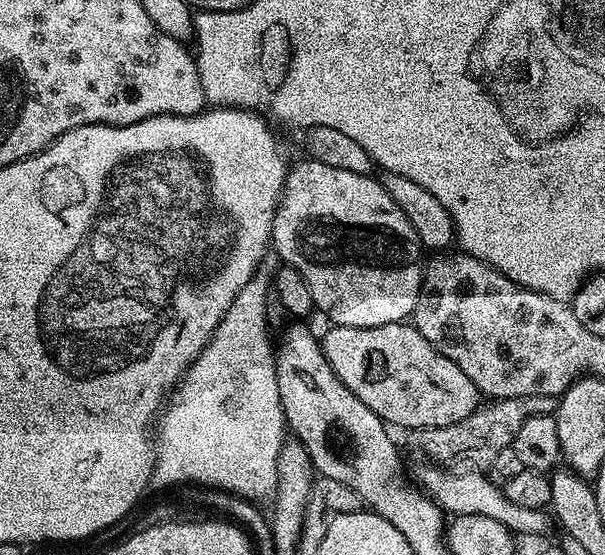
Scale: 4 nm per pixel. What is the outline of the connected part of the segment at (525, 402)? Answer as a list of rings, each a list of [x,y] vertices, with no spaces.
[[[519,396],[518,398],[499,398],[484,403],[467,420],[459,420],[455,424],[447,424],[443,428],[427,428],[412,431],[413,442],[426,454],[426,459],[449,468],[452,462],[469,462],[470,467],[485,468],[504,450],[508,451],[517,438],[519,428],[540,414],[557,413],[558,399],[551,396]]]

